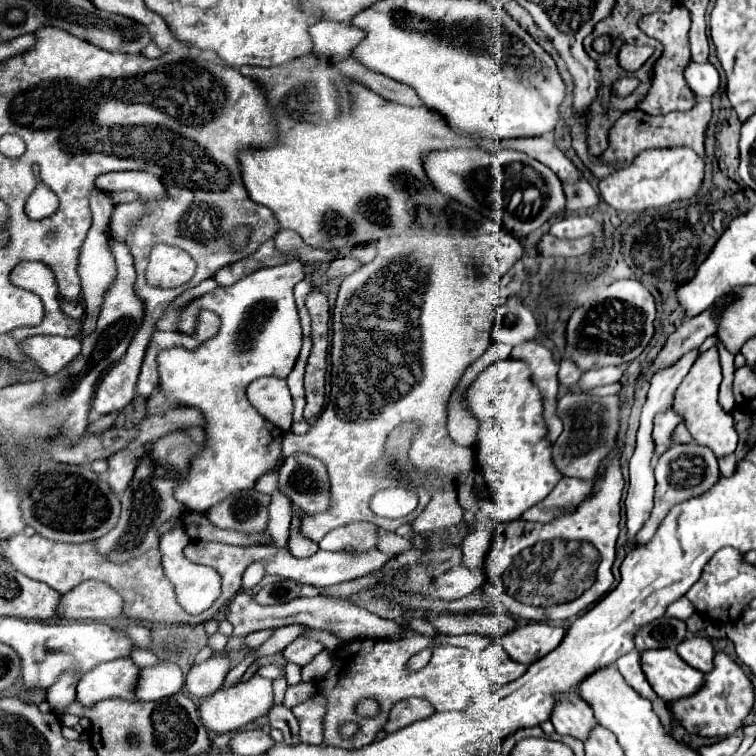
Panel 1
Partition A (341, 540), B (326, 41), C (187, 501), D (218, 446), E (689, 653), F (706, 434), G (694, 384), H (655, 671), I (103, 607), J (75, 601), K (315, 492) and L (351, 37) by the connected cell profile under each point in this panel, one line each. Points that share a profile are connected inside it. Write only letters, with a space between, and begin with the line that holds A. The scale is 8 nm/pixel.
A
B L
C D
E
F G
H
I J
K

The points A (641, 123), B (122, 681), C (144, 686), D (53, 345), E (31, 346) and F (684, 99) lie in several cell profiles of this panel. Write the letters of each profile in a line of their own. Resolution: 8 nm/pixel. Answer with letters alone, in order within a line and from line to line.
A
B
C
D E
F

